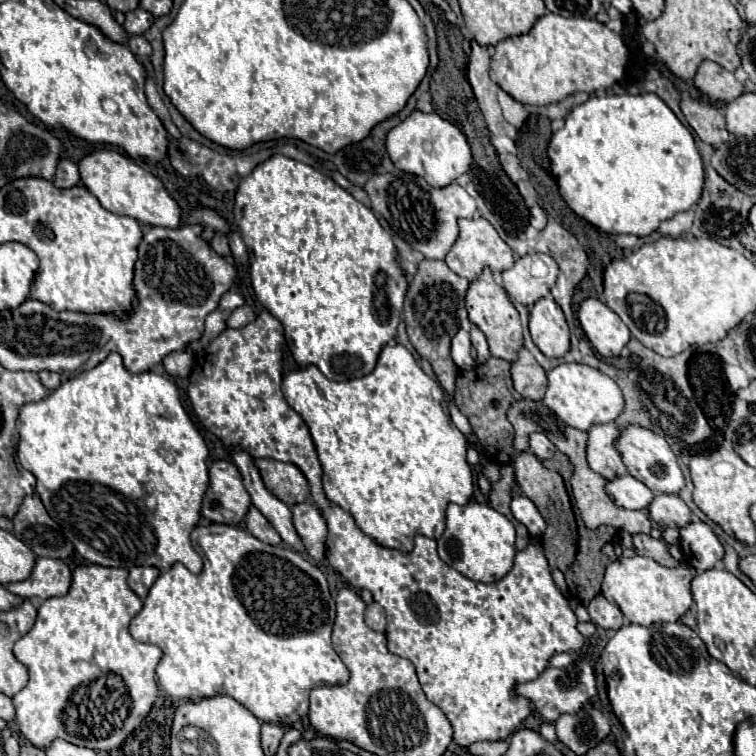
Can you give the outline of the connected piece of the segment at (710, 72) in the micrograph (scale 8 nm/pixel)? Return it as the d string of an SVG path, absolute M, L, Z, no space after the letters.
M704 61L698 67L694 85L712 101L734 101L738 95L744 93L744 85L734 77L734 73L726 71L714 61Z

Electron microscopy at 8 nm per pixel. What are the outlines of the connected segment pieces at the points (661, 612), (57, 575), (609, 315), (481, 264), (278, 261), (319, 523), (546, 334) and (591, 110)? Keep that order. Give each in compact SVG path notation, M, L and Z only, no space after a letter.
M644 555L620 557L606 567L602 595L610 603L618 605L630 623L648 627L660 621L678 621L692 605L690 581L694 575L696 571L690 565L678 565L674 569L668 569Z
M40 557L36 559L34 571L26 581L10 583L6 585L6 589L24 599L44 601L48 597L66 595L70 589L70 583L72 583L72 571L64 561Z
M586 299L578 309L578 321L602 357L620 355L622 347L630 341L630 331L624 321L600 299Z
M476 215L474 219L460 219L458 225L460 225L460 237L446 255L446 265L456 275L474 281L484 267L490 267L492 273L502 273L514 265L514 251L502 241L502 237L498 235L498 231L492 227L490 221Z
M272 155L268 161L260 163L248 177L244 177L240 181L236 197L234 197L234 221L236 221L236 227L238 227L238 233L240 233L242 241L248 247L248 253L250 253L252 289L254 289L258 301L282 323L286 343L288 343L296 363L302 365L302 367L316 365L322 371L322 375L332 379L332 381L346 381L346 379L364 377L364 375L372 373L382 347L390 339L394 339L394 335L396 335L404 295L406 295L406 289L408 289L408 277L406 277L406 273L402 271L402 265L396 259L396 247L392 243L392 235L382 229L382 225L376 219L376 215L372 213L372 209L368 209L366 205L356 201L348 191L344 191L338 183L334 183L320 169L316 169L312 165L306 165L302 161L288 159L284 155Z
M306 501L306 503L296 503L292 507L292 515L294 515L294 527L304 541L308 555L314 561L322 561L324 559L324 541L328 535L328 527L326 527L322 513L318 511L318 507L314 503Z
M552 297L536 301L530 309L530 335L548 359L562 357L570 351L570 331L560 305Z
M654 93L592 95L586 103L576 105L568 113L564 127L552 135L548 143L548 157L560 195L568 207L578 217L612 235L650 235L662 221L672 219L680 211L692 209L704 187L702 159L694 145L692 133Z

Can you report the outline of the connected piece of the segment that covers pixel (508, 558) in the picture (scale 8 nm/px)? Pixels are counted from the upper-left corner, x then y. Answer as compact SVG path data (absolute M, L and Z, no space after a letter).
M470 501L466 505L450 503L446 511L446 531L438 539L438 555L446 565L454 567L468 579L482 583L498 581L514 563L514 525L490 505L478 501Z

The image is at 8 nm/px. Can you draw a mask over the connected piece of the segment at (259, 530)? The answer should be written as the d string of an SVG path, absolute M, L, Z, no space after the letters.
M250 507L248 515L246 515L246 529L256 539L262 539L262 543L270 543L270 545L280 545L282 543L280 535L274 531L274 527L268 523L268 519L256 507Z

